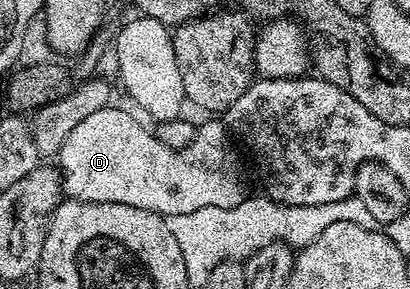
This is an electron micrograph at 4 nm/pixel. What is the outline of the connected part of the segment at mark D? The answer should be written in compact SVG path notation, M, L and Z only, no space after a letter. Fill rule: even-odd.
M109 106L102 110L97 110L94 114L89 114L83 122L78 122L78 126L74 126L72 131L72 139L70 141L70 149L72 148L72 168L64 168L62 172L62 192L65 197L73 200L89 200L90 202L118 202L126 206L138 206L142 210L150 210L157 212L159 216L169 217L174 214L191 214L194 210L202 210L203 208L233 208L238 206L246 199L246 191L244 192L244 180L240 177L240 160L236 157L236 152L232 149L233 141L230 139L230 133L219 119L212 118L209 124L200 124L196 130L194 142L190 142L190 146L186 146L182 150L174 151L170 146L162 146L162 142L158 142L155 131L151 127L143 128L134 117L128 112L123 112L120 108Z

